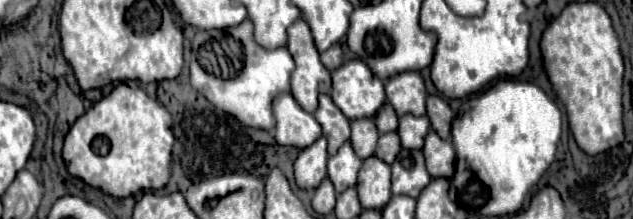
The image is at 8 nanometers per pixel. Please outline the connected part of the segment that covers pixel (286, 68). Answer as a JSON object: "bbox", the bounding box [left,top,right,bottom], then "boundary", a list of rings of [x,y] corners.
{"bbox":[191,18,295,130],"boundary":[[[245,18],[245,22],[241,22],[239,26],[229,28],[229,36],[233,36],[235,42],[241,44],[241,52],[239,52],[243,56],[241,70],[229,78],[215,76],[211,70],[207,70],[197,60],[199,58],[199,44],[195,44],[193,56],[191,56],[191,86],[199,94],[203,94],[213,106],[217,106],[219,110],[223,110],[227,114],[233,114],[241,124],[251,126],[251,128],[271,130],[271,128],[275,128],[271,102],[277,94],[289,92],[289,78],[295,68],[295,62],[293,62],[287,48],[275,48],[275,50],[261,48],[253,40],[253,24],[249,18]]]}

